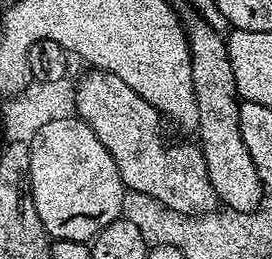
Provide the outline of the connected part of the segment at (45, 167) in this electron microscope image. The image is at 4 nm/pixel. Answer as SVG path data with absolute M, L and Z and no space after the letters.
M70 117L63 120L49 121L43 125L32 140L28 142L31 169L29 170L29 188L35 201L35 209L39 213L39 221L43 221L45 234L50 240L66 239L89 243L111 221L122 218L122 205L127 188L119 177L119 169L115 169L115 161L111 161L111 153L103 149L103 141L91 133L91 129L82 119Z

